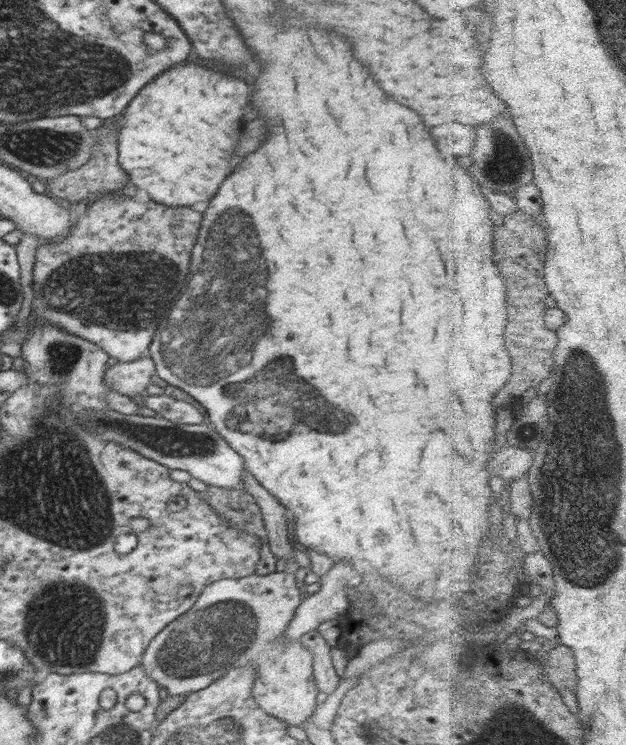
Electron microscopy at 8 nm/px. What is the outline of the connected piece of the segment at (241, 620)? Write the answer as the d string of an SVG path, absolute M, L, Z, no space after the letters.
M271 572L264 576L226 578L210 583L197 597L191 609L167 624L146 647L140 665L146 675L166 688L170 695L186 696L202 690L226 672L250 664L256 670L252 688L254 701L269 715L278 717L289 726L303 728L305 720L312 716L319 690L315 683L313 654L301 641L288 640L284 633L288 623L301 603L296 577L287 572Z

